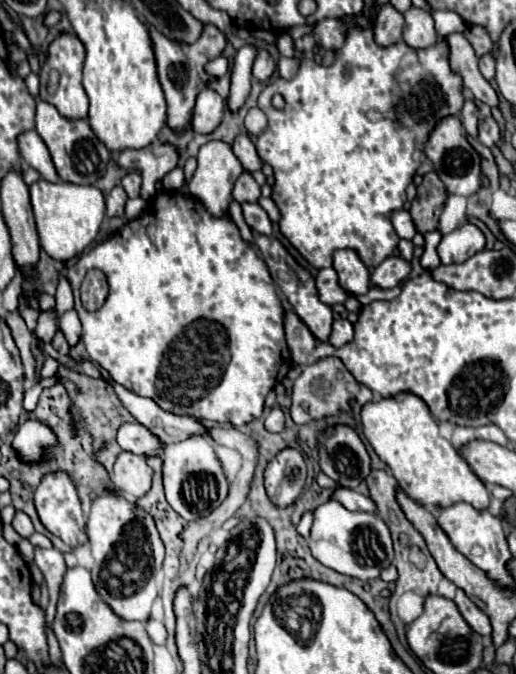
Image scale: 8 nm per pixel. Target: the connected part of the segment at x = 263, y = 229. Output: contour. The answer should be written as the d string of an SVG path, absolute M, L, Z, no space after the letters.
M242 203L242 213L252 231L256 231L260 235L272 233L272 223L268 219L268 213L258 203Z

